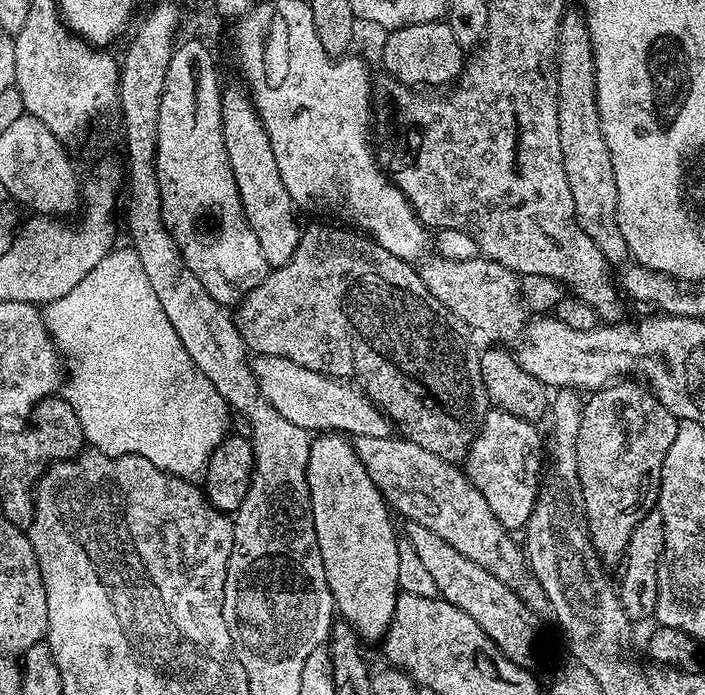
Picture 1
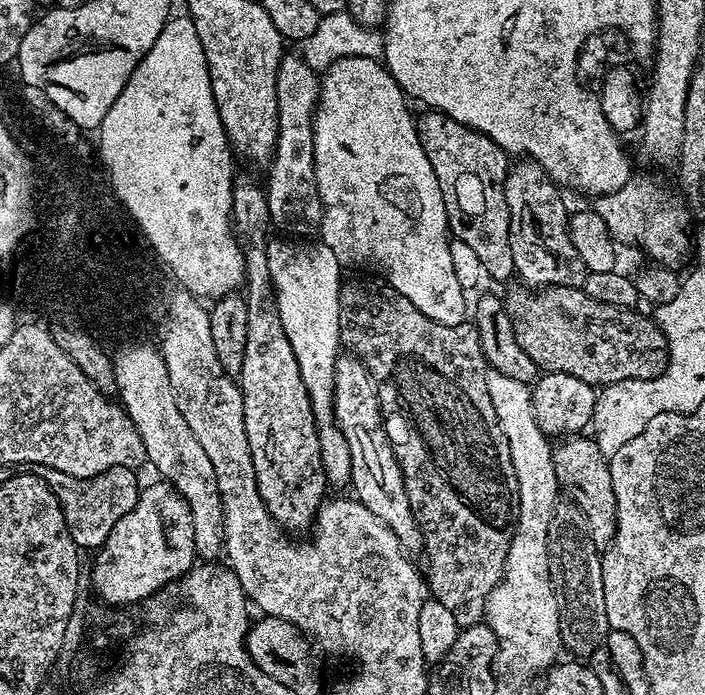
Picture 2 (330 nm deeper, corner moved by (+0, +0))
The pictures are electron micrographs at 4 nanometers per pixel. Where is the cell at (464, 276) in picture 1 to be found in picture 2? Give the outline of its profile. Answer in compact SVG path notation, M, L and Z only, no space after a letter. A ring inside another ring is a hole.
M519 286L506 296L508 313L518 338L518 346L530 354L537 369L544 372L574 374L582 382L603 386L623 380L652 380L662 374L668 365L668 343L662 330L651 315L643 316L640 310L615 308L602 302L594 302L583 288L545 288L529 290Z

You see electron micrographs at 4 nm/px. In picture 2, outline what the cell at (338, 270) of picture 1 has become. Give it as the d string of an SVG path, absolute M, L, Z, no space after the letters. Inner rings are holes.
M352 280L340 285L340 343L351 355L356 356L370 370L376 383L380 412L384 415L384 429L388 441L396 455L398 466L404 475L404 489L410 498L410 506L414 510L414 518L418 522L420 532L424 535L422 556L428 559L426 588L431 599L442 602L450 614L454 614L454 622L461 629L469 628L484 620L486 602L500 579L504 577L506 554L510 554L510 542L514 538L516 519L518 518L518 478L514 478L514 462L510 462L510 446L506 446L506 434L502 434L502 426L498 426L498 418L494 414L494 406L490 402L490 390L486 390L486 374L490 370L484 362L480 335L475 323L465 322L454 326L442 326L442 322L434 322L410 302L398 290L394 290L387 282L375 284L372 280Z

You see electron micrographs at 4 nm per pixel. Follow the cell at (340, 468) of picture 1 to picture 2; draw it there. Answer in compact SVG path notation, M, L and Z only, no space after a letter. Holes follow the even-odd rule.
M280 238L269 239L266 258L270 264L270 278L276 291L278 315L282 318L282 330L286 330L286 338L294 349L294 358L298 358L298 370L302 370L302 380L306 382L306 392L310 394L310 406L314 410L318 430L318 446L322 454L322 466L329 485L347 485L352 479L352 463L350 462L350 446L346 442L344 432L336 424L334 414L334 374L336 358L341 355L340 343L340 285L342 265L340 259L316 238Z

